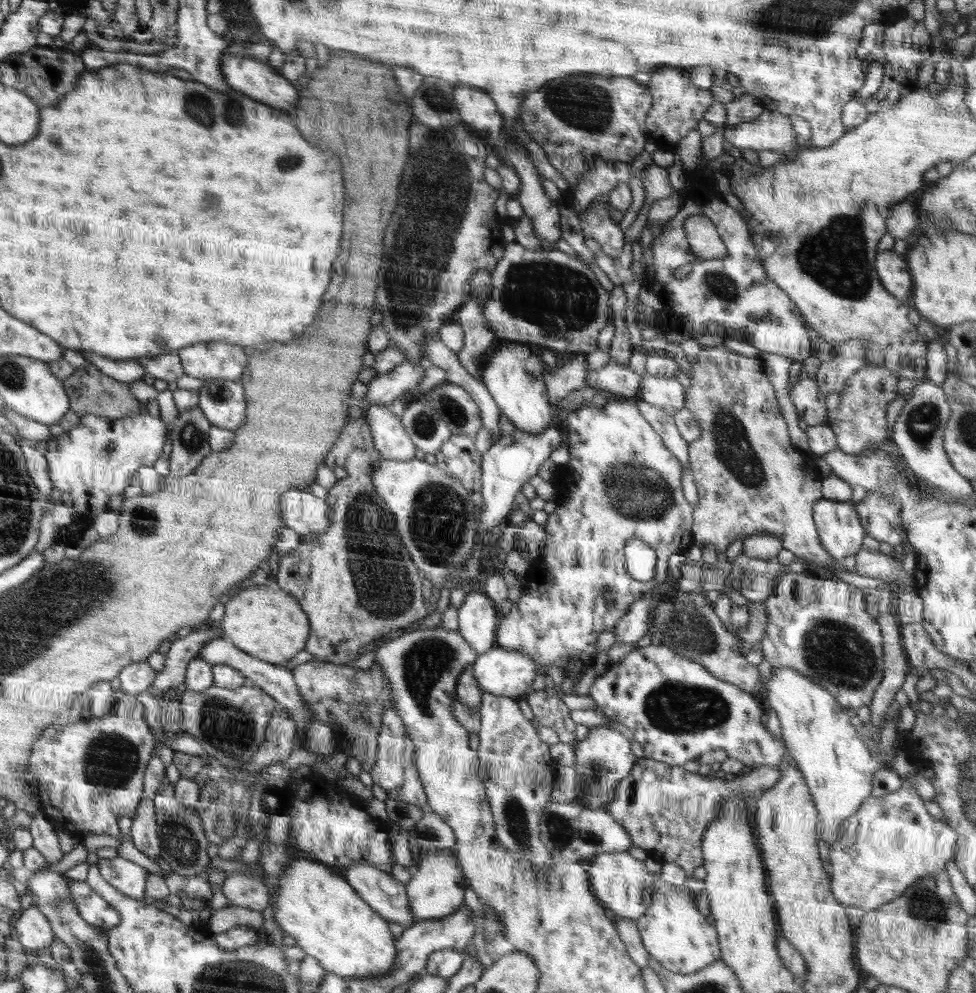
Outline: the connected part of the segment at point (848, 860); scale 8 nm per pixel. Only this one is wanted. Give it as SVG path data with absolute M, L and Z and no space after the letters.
M901 786L896 792L884 796L870 795L841 824L839 837L829 846L829 876L833 897L845 906L856 906L867 912L876 910L900 896L910 884L925 876L946 871L946 862L955 857L956 845L956 831L928 813L924 800L914 789Z

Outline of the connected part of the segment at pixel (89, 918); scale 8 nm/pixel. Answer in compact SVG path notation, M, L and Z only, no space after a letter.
M70 881L67 887L79 915L88 924L108 930L120 922L119 912L116 912L101 896L98 896L87 881Z

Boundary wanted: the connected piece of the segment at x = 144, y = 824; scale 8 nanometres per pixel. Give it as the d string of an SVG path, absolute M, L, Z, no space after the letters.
M144 797L142 803L139 804L139 808L137 809L137 814L132 818L132 826L131 826L131 839L134 843L134 846L143 852L148 858L161 858L160 854L160 845L159 838L157 835L157 822L155 819L155 808L152 802L152 797Z

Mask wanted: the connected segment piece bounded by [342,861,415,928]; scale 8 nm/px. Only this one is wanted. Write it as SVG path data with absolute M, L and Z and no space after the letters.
M354 861L345 868L342 876L356 889L361 899L388 922L404 928L415 923L405 885L394 879L391 873Z

